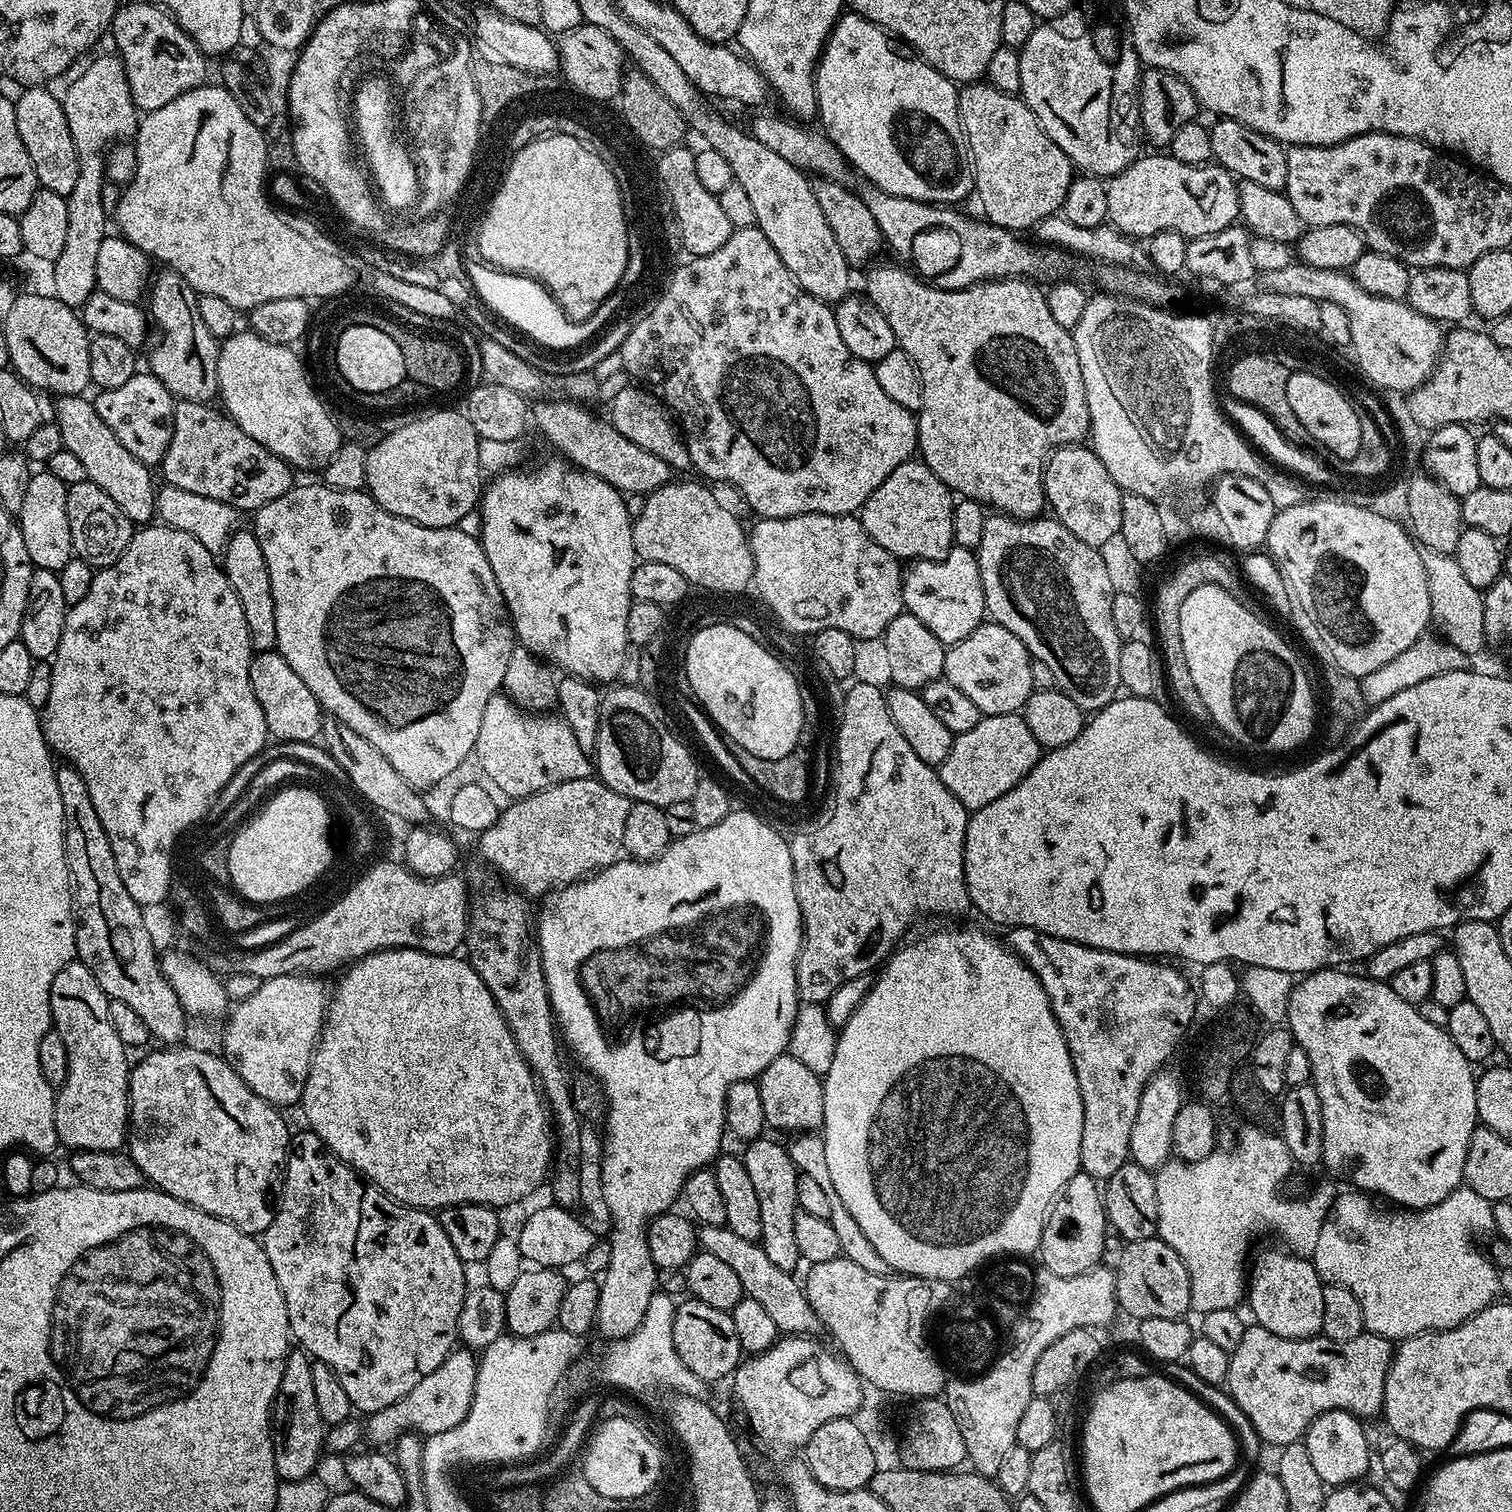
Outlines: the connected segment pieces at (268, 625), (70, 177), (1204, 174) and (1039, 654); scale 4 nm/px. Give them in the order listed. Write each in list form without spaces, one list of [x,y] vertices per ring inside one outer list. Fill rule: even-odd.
[[[252,531],[233,532],[222,553],[222,567],[230,586],[238,594],[238,602],[242,602],[242,614],[246,614],[246,626],[253,653],[273,651],[276,646],[274,594],[270,590],[270,574],[266,570],[266,558],[262,558],[262,546],[258,546],[258,538]]]
[[[44,86],[25,87],[22,98],[14,102],[18,138],[22,138],[22,146],[26,146],[30,162],[34,162],[37,185],[43,191],[66,198],[78,183],[78,154],[74,148],[74,138],[70,136],[70,126],[66,122],[61,97],[57,93],[55,96],[54,93],[47,92],[48,90]]]
[[[1170,154],[1164,156],[1141,155],[1126,170],[1107,181],[1108,185],[1108,220],[1113,228],[1125,232],[1133,238],[1147,238],[1162,230],[1174,230],[1183,236],[1205,236],[1218,234],[1233,227],[1240,220],[1240,190],[1238,181],[1231,172],[1215,162],[1206,164],[1187,164],[1178,162]]]
[[[992,514],[985,519],[982,540],[978,547],[980,577],[984,587],[984,607],[987,615],[995,623],[1000,624],[1006,630],[1010,630],[1010,634],[1017,636],[1028,647],[1028,652],[1033,660],[1041,660],[1046,662],[1046,666],[1050,666],[1050,674],[1055,687],[1059,688],[1061,692],[1065,692],[1070,698],[1074,698],[1074,702],[1078,702],[1078,706],[1085,714],[1095,714],[1107,706],[1111,700],[1117,699],[1122,688],[1118,674],[1118,654],[1120,653],[1122,637],[1115,629],[1114,618],[1111,617],[1111,602],[1114,591],[1111,588],[1109,575],[1106,574],[1106,565],[1100,557],[1099,551],[1086,542],[1082,542],[1082,538],[1074,538],[1074,534],[1070,534],[1070,530],[1062,527],[1059,520],[1055,518],[1044,519],[1016,520],[1012,516],[1003,514]]]

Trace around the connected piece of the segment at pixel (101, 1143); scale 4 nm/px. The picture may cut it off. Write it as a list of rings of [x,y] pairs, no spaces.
[[[68,964],[54,978],[50,986],[50,1010],[54,1030],[62,1034],[66,1042],[68,1069],[64,1085],[56,1092],[54,1126],[56,1138],[68,1150],[77,1152],[114,1152],[123,1149],[128,1135],[128,1078],[130,1075],[129,1053],[122,1038],[118,1038],[108,1017],[108,995],[98,986],[98,978],[84,964]]]

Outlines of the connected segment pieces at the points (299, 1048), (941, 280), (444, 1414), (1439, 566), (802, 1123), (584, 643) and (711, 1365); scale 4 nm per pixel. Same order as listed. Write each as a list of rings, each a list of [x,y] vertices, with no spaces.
[[[307,974],[270,978],[269,980],[261,982],[258,986],[258,991],[250,998],[246,998],[246,1002],[235,1005],[235,1007],[227,1013],[226,1021],[228,1020],[228,1025],[224,1028],[223,1055],[226,1057],[228,1063],[231,1064],[234,1071],[240,1075],[242,1082],[246,1082],[246,1086],[250,1086],[250,1090],[254,1090],[254,1094],[258,1094],[258,1098],[262,1098],[266,1103],[275,1106],[277,1109],[285,1110],[284,1108],[290,1107],[291,1104],[293,1104],[293,1106],[299,1105],[300,1095],[304,1093],[312,1055],[316,1052],[316,1043],[320,1040],[320,1031],[324,1029],[324,1017],[328,1014],[330,988],[329,985],[324,985],[322,981],[323,979]]]
[[[860,178],[857,181],[857,184],[854,184],[854,191],[862,198],[862,202],[866,202],[866,210],[874,214],[874,222],[878,222],[878,230],[889,249],[892,247],[896,252],[908,254],[914,238],[931,228],[945,228],[958,234],[961,257],[952,270],[935,278],[937,288],[962,290],[971,284],[980,284],[984,280],[1052,276],[1055,272],[1062,271],[1070,260],[1069,253],[1063,250],[1051,246],[1037,246],[1035,243],[1027,244],[1023,240],[1025,238],[1023,235],[1014,233],[1008,228],[994,226],[983,218],[971,220],[959,212],[961,210],[959,207],[927,204],[914,198],[902,198],[898,194],[886,194],[886,190],[874,186],[866,179]]]
[[[453,1350],[449,1352],[433,1372],[426,1374],[410,1394],[406,1394],[406,1425],[410,1426],[410,1432],[433,1436],[434,1430],[450,1430],[462,1422],[462,1414],[467,1414],[466,1406],[472,1405],[476,1390],[476,1372],[478,1360],[471,1351]]]
[[[1427,551],[1423,555],[1423,566],[1426,570],[1427,588],[1430,590],[1431,612],[1433,623],[1440,628],[1443,639],[1451,642],[1463,653],[1475,656],[1486,646],[1484,639],[1483,605],[1484,595],[1463,577],[1455,557],[1440,556],[1436,552]]]
[[[779,1056],[762,1070],[758,1077],[762,1094],[762,1114],[769,1129],[777,1128],[788,1134],[815,1133],[824,1127],[824,1085],[821,1077],[814,1074],[798,1058]]]
[[[552,454],[552,457],[549,460],[544,460],[541,464],[536,464],[533,468],[524,468],[521,467],[519,470],[505,470],[495,477],[496,480],[492,485],[485,487],[482,492],[482,499],[478,504],[478,515],[480,517],[480,531],[478,533],[480,545],[484,548],[484,553],[486,558],[490,562],[490,566],[494,570],[494,578],[498,582],[498,586],[502,590],[504,595],[504,602],[508,605],[508,615],[512,617],[512,627],[514,629],[514,636],[517,641],[522,645],[522,647],[527,652],[533,652],[536,656],[539,656],[541,660],[547,662],[549,665],[555,666],[561,673],[567,674],[569,676],[576,676],[580,680],[589,681],[597,686],[605,686],[604,684],[611,685],[613,682],[611,680],[616,680],[620,676],[620,671],[626,668],[626,661],[628,659],[628,653],[630,651],[630,645],[628,643],[628,635],[626,634],[626,614],[628,613],[628,608],[632,604],[632,591],[630,590],[630,578],[632,577],[632,571],[635,570],[638,557],[634,546],[632,545],[632,521],[633,517],[628,516],[628,504],[629,501],[617,490],[614,486],[610,486],[610,482],[606,482],[602,478],[598,478],[594,474],[589,472],[583,472],[582,469],[577,468],[575,464],[569,463],[564,459],[563,456],[559,454]]]
[[[688,1298],[675,1305],[673,1342],[685,1369],[705,1382],[727,1381],[742,1363],[742,1349],[738,1342],[738,1330],[734,1330],[732,1313],[714,1310],[714,1306],[706,1306],[706,1302],[701,1300]]]

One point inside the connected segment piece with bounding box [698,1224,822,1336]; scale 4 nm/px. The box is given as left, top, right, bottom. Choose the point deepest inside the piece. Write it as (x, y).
(783, 1297)

